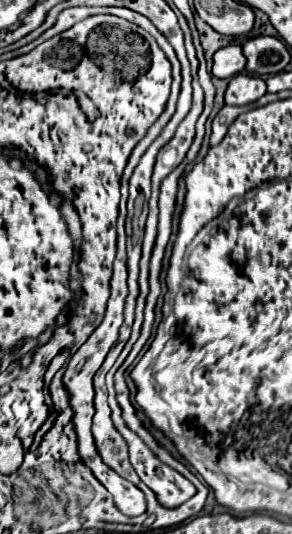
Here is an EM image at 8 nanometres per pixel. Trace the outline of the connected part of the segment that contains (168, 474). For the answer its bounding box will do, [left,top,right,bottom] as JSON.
[111,411,195,509]

